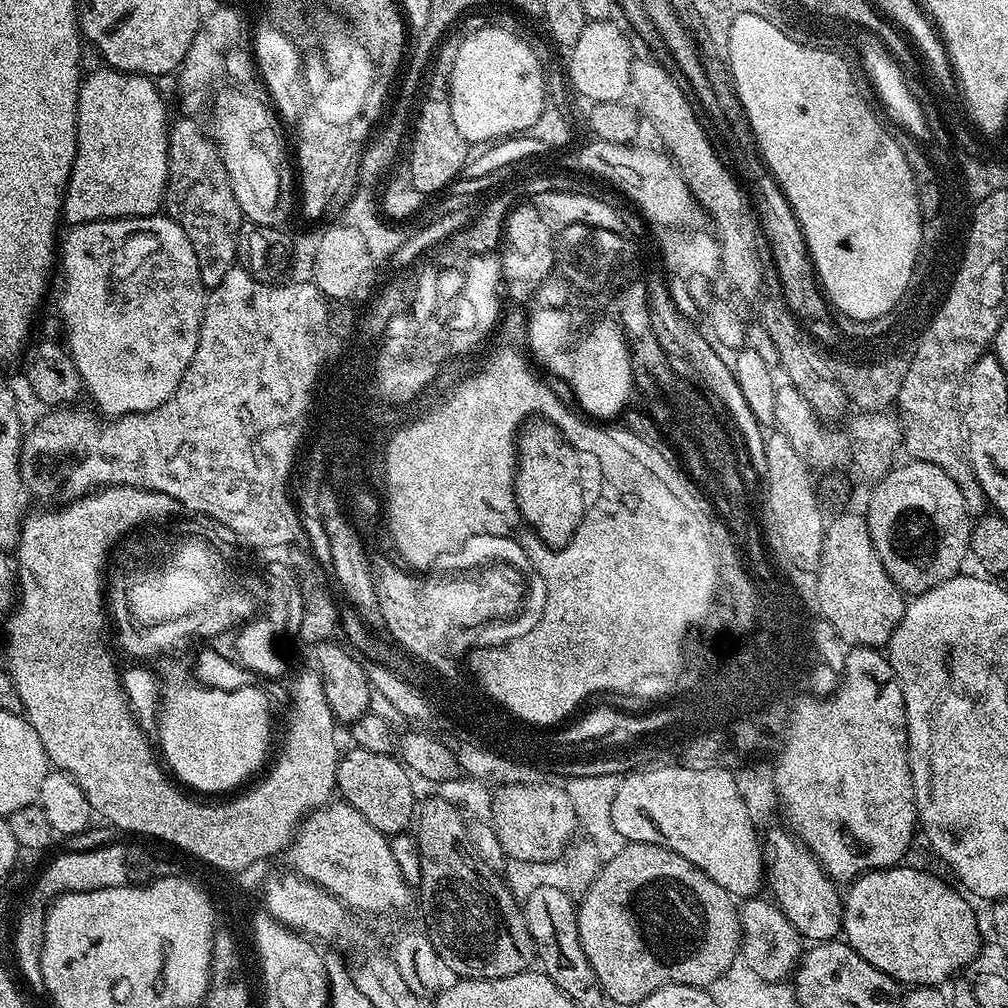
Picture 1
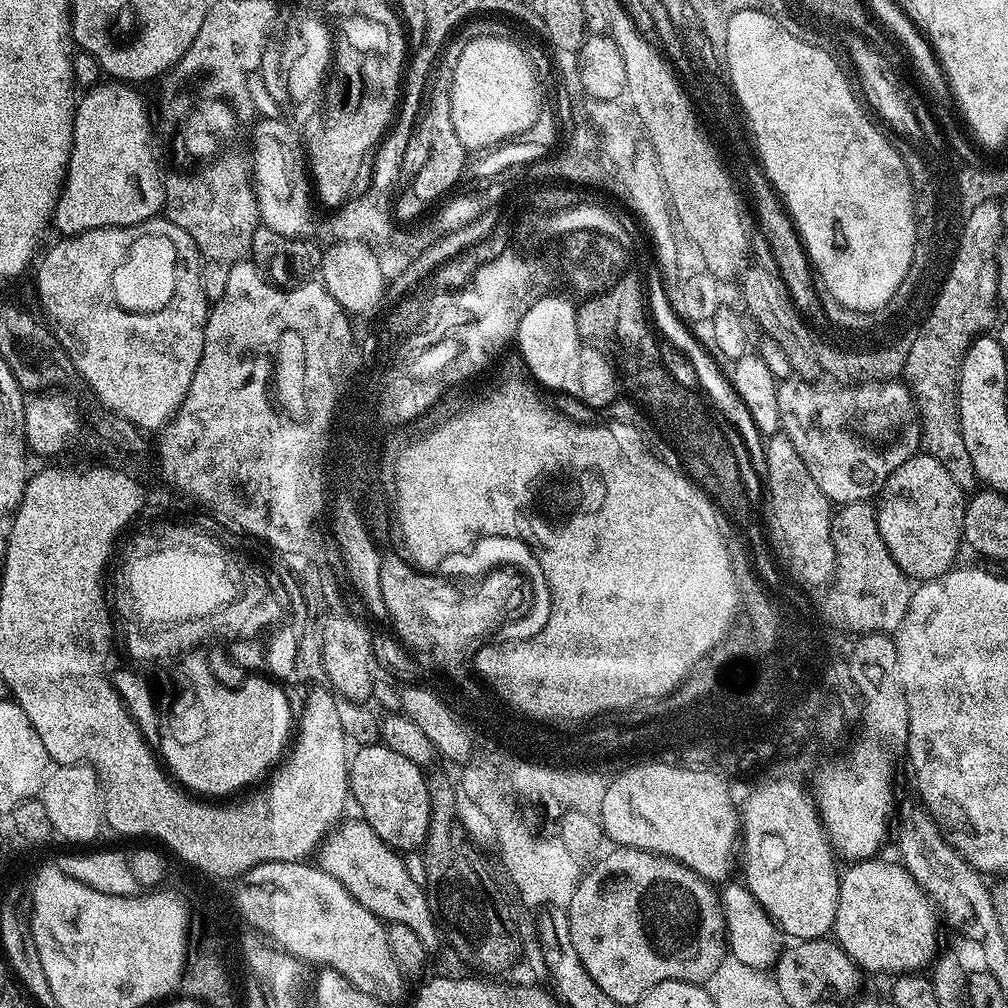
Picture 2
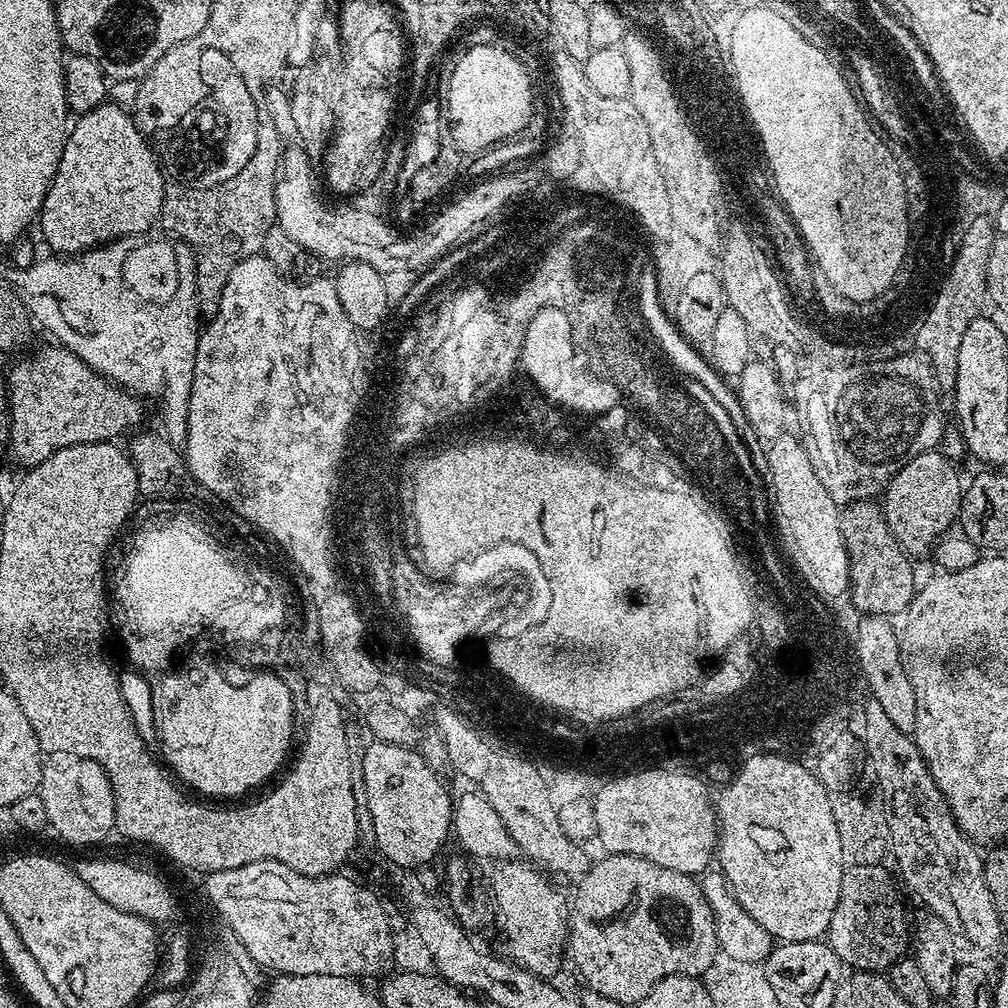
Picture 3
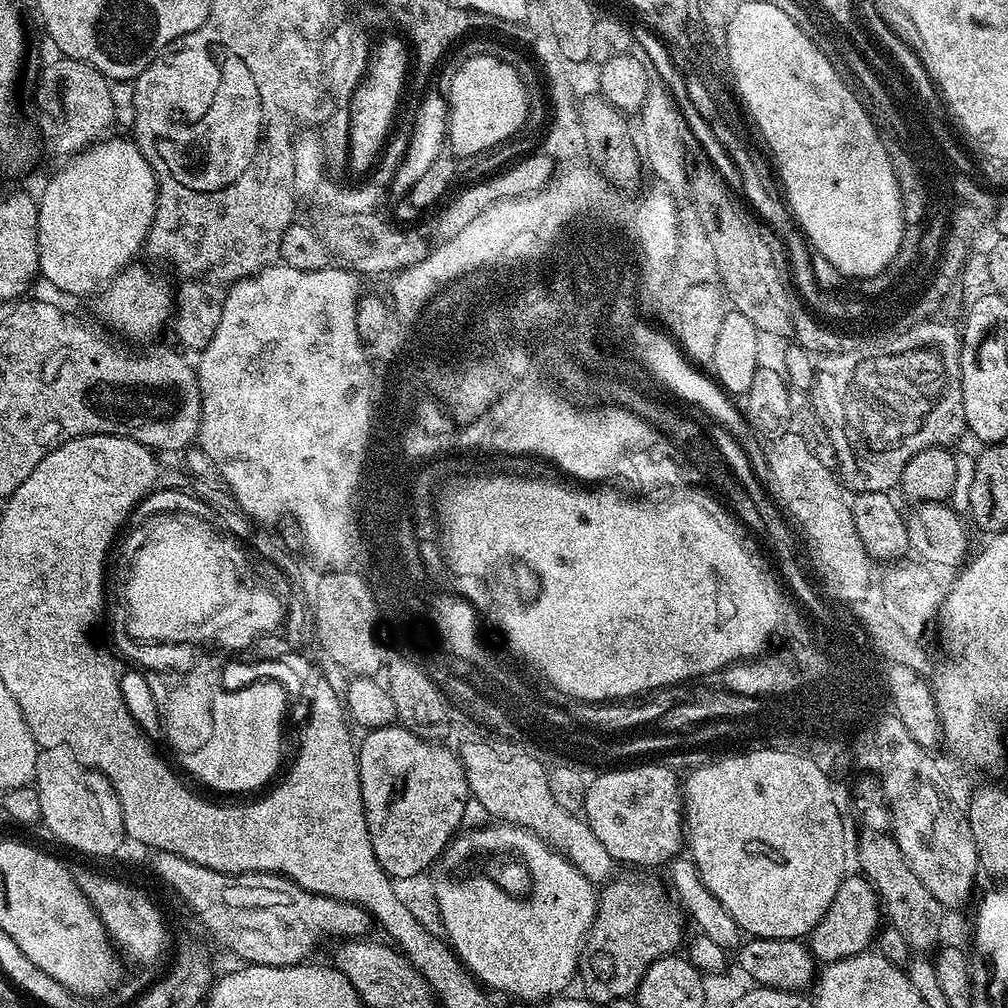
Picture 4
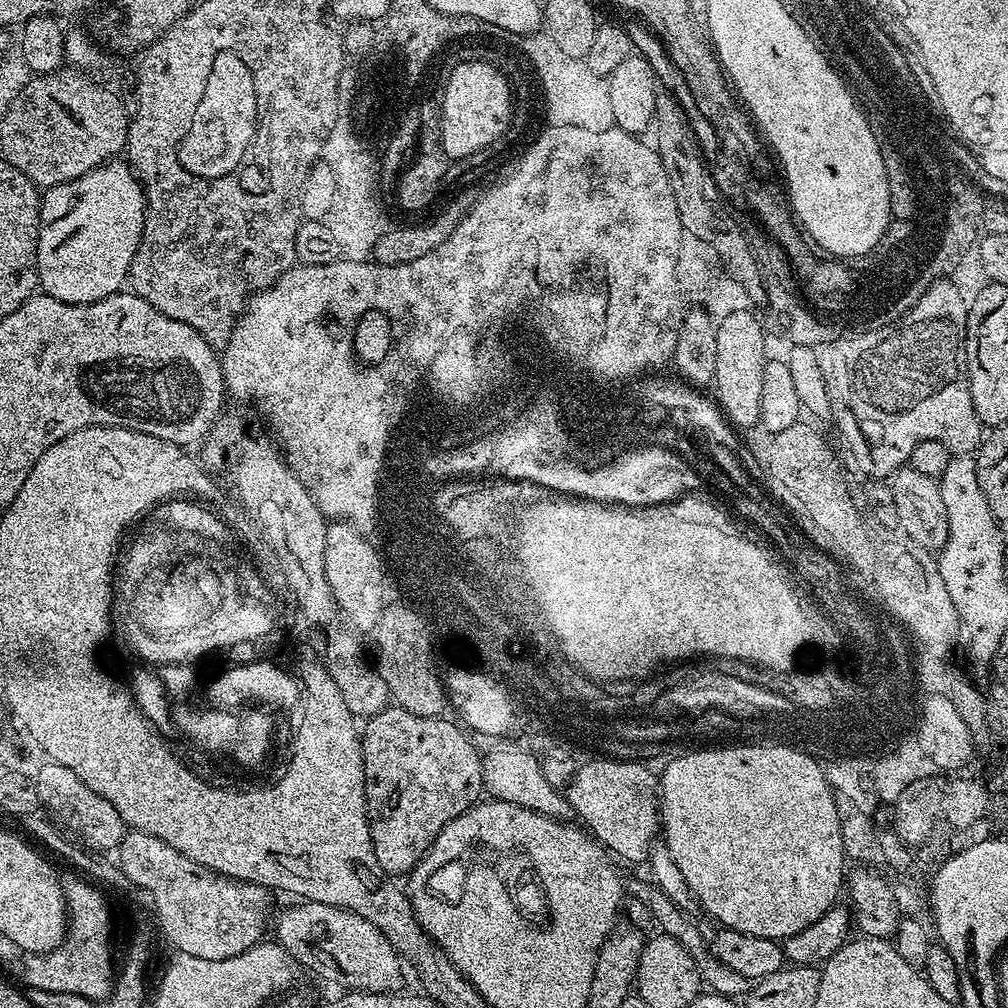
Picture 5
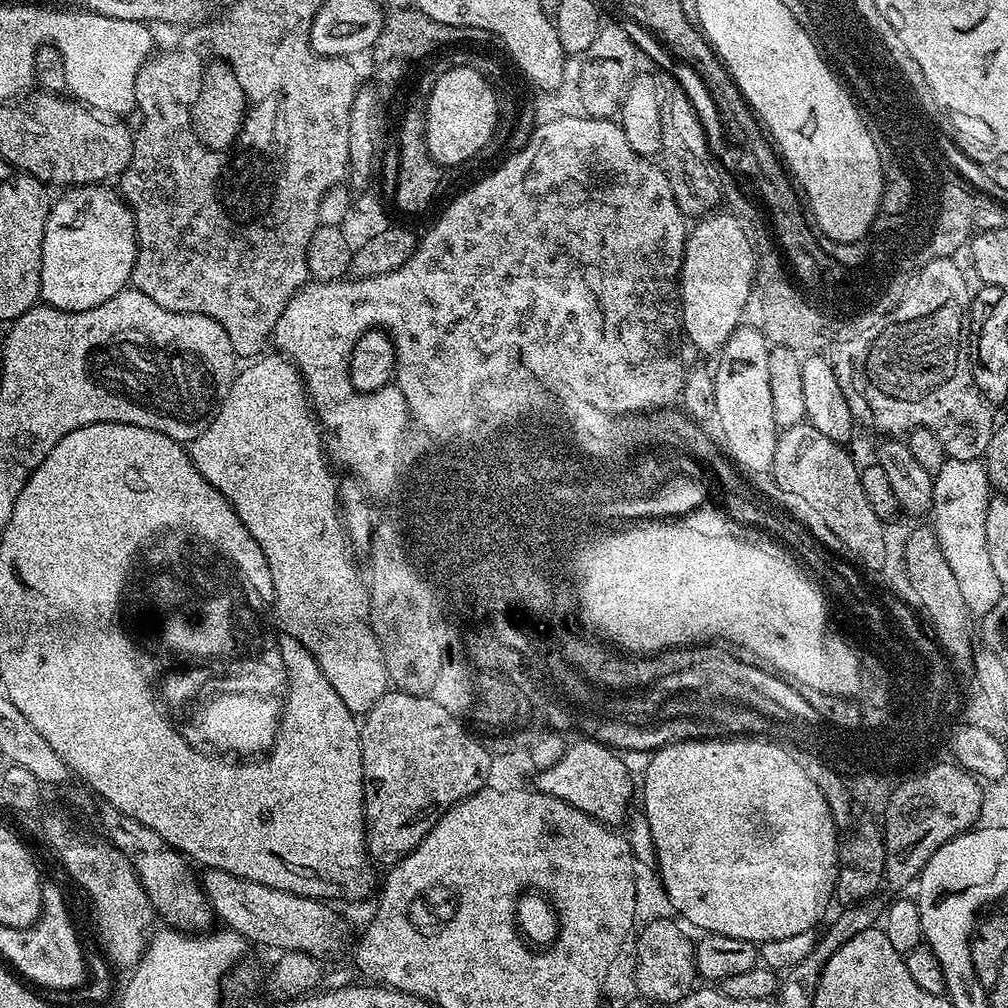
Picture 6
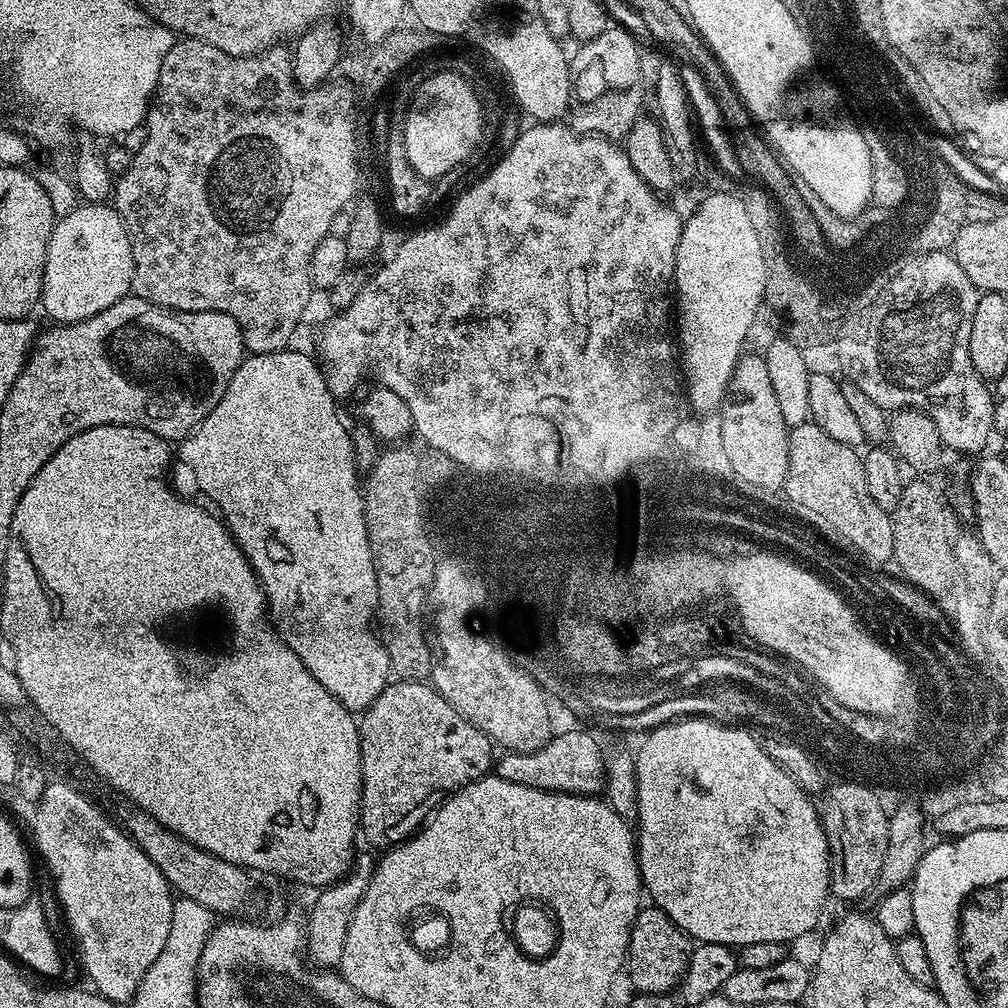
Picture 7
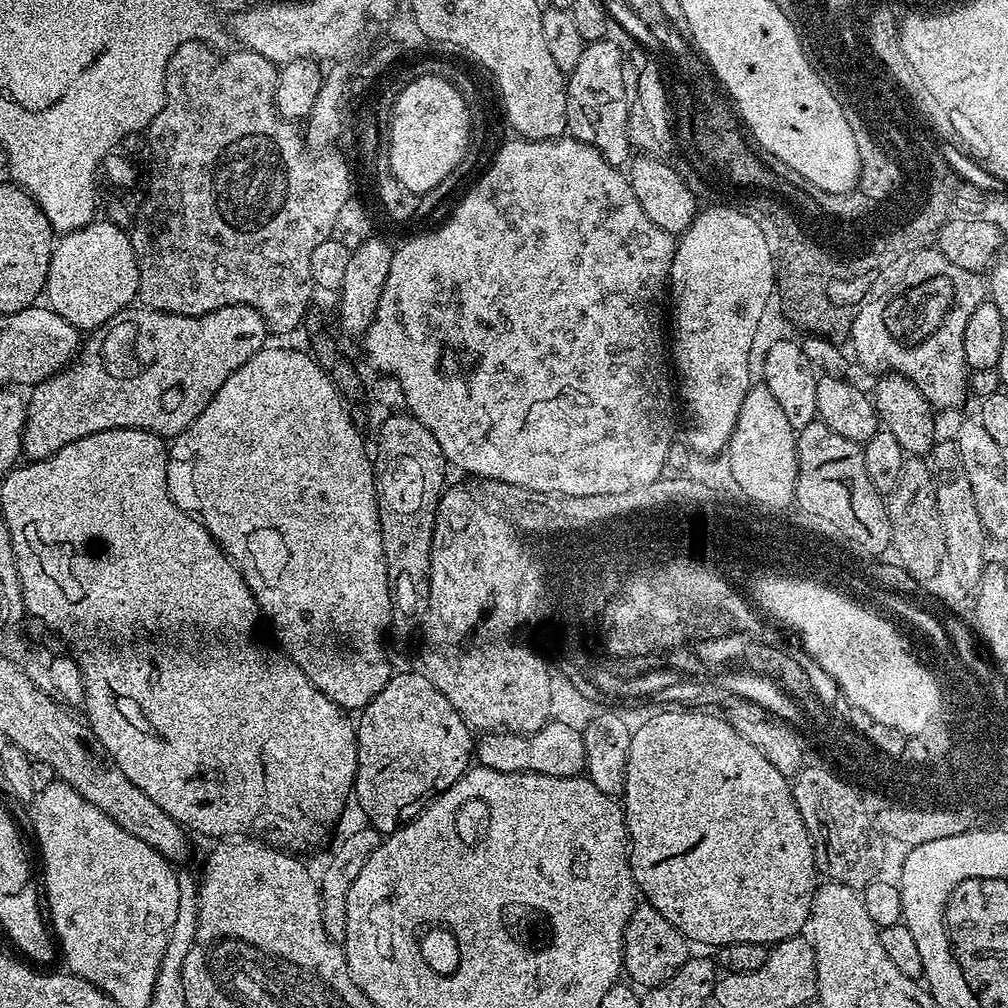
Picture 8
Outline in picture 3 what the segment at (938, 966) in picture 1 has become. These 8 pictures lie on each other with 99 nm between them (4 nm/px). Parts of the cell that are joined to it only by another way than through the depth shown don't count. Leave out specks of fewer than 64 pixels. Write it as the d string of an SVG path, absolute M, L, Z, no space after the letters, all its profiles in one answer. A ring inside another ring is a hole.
M852 864L844 869L842 890L838 890L838 906L834 906L834 918L826 933L826 942L838 954L841 965L861 972L883 973L897 964L910 948L910 916L904 913L904 904L896 893L896 884L892 876L880 864Z

